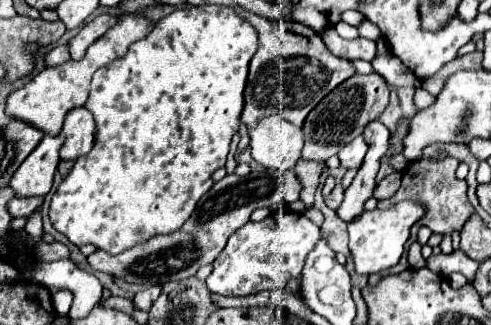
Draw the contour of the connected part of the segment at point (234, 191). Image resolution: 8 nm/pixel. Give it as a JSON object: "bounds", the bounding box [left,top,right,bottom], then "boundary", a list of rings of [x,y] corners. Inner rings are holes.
{"bounds":[88,170,302,286],"boundary":[[[262,170],[262,172],[250,172],[248,176],[224,176],[220,182],[216,182],[208,194],[204,194],[194,210],[194,214],[184,222],[184,226],[178,232],[166,234],[166,236],[154,236],[144,244],[138,244],[124,254],[110,256],[104,250],[96,250],[88,256],[88,264],[92,270],[106,272],[114,278],[120,278],[124,282],[154,286],[154,284],[166,284],[172,280],[184,280],[190,278],[202,268],[204,264],[210,264],[218,258],[222,248],[228,242],[228,236],[234,234],[240,226],[244,226],[250,220],[252,210],[272,206],[272,204],[288,204],[300,198],[302,184],[298,182],[298,176],[294,170],[278,172],[278,170]]]}

